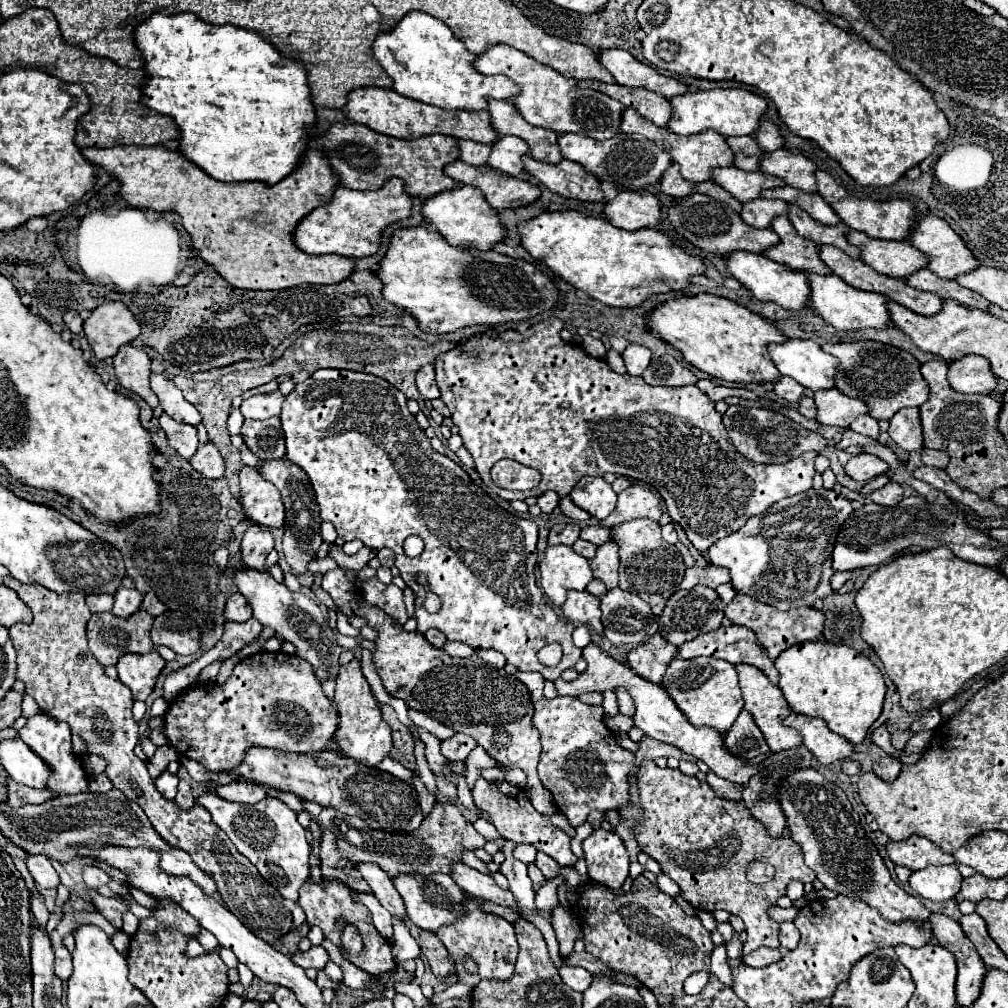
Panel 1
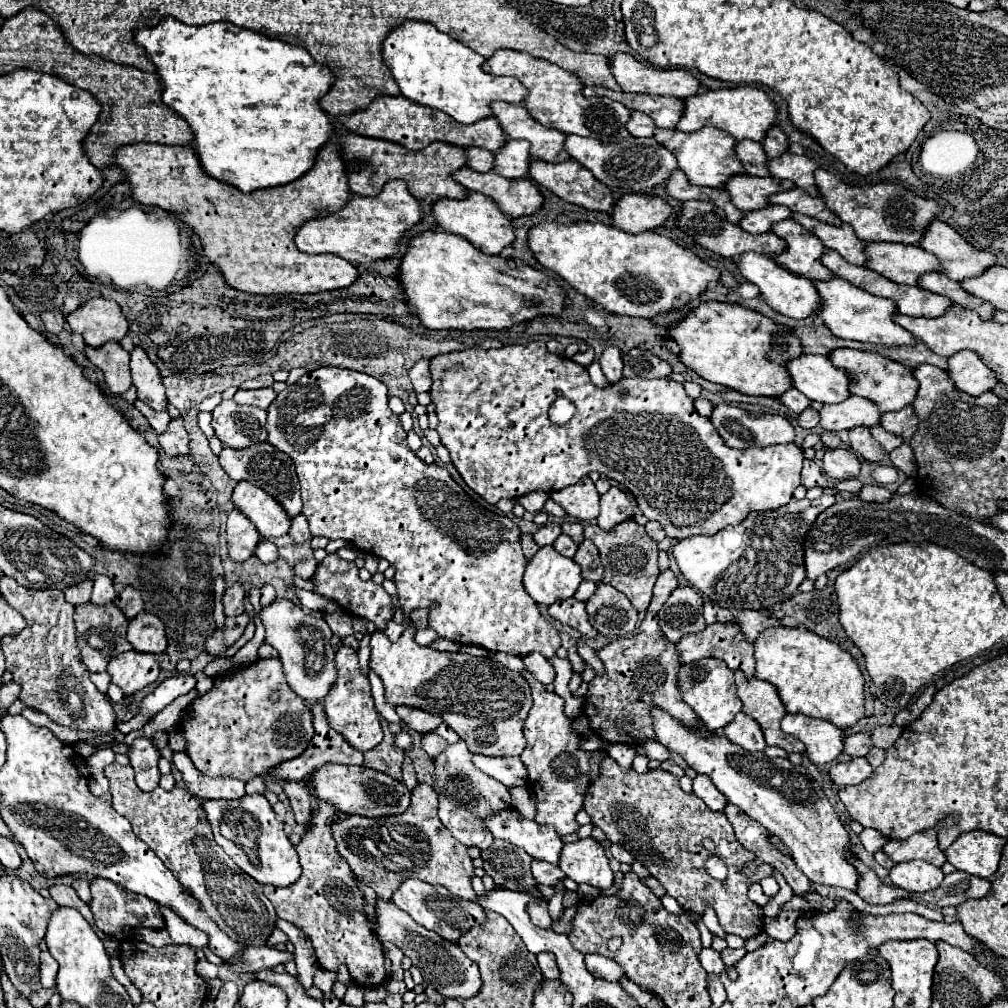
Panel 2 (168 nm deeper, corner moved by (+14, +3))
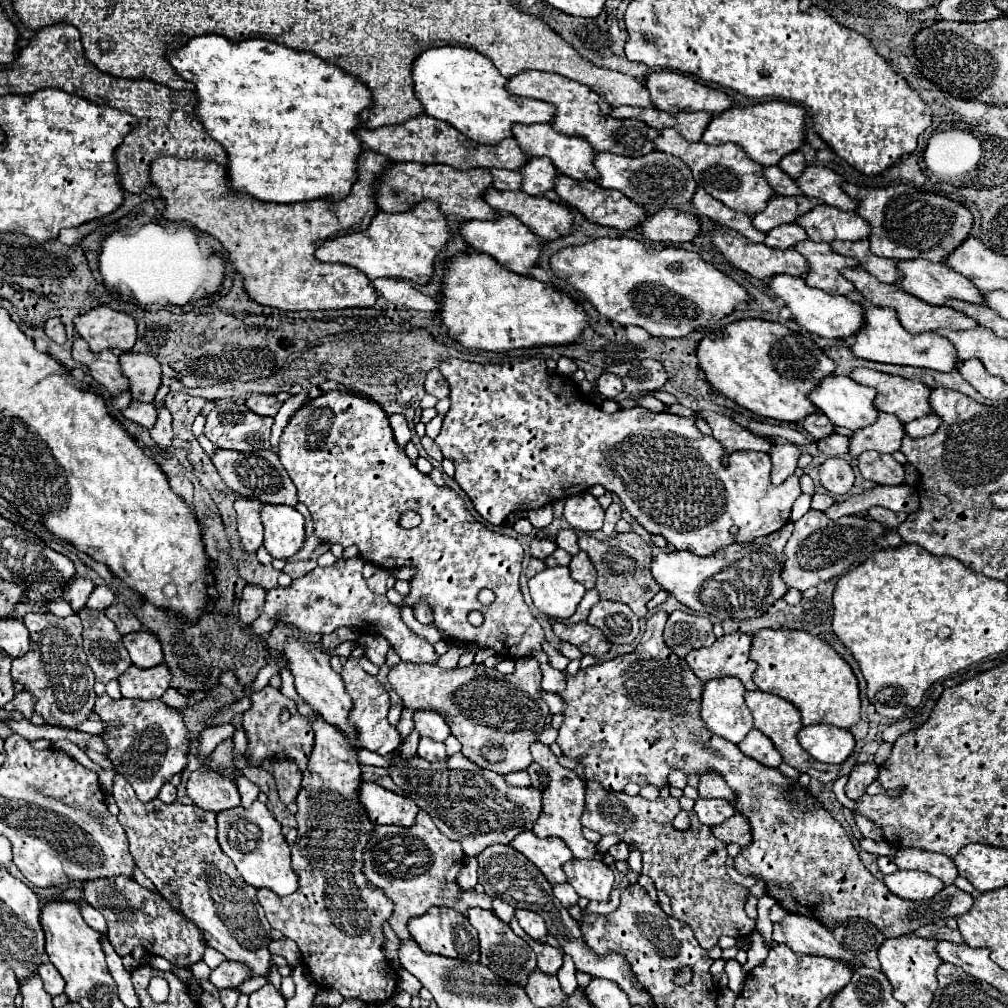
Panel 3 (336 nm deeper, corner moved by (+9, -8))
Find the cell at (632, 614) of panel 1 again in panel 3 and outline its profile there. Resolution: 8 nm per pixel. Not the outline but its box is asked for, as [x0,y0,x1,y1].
[588,600,640,644]

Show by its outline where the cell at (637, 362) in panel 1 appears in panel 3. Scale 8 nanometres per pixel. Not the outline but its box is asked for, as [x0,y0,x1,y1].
[598,374,622,398]

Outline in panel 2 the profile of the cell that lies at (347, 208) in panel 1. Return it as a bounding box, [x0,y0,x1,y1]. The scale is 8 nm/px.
[295,179,423,265]

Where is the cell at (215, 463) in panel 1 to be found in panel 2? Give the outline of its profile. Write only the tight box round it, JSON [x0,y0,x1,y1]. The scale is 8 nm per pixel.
[157,417,189,457]

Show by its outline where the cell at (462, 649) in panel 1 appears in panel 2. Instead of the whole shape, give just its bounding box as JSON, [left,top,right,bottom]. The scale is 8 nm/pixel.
[415,627,437,645]

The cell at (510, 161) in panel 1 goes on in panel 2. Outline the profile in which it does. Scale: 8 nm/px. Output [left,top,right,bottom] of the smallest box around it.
[495,141,531,179]

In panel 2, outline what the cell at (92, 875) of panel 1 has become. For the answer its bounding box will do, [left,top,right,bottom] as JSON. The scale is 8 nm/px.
[73,879,91,903]

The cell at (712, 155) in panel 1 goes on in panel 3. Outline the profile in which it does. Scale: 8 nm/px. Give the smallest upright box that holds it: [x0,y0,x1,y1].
[654,128,774,214]

